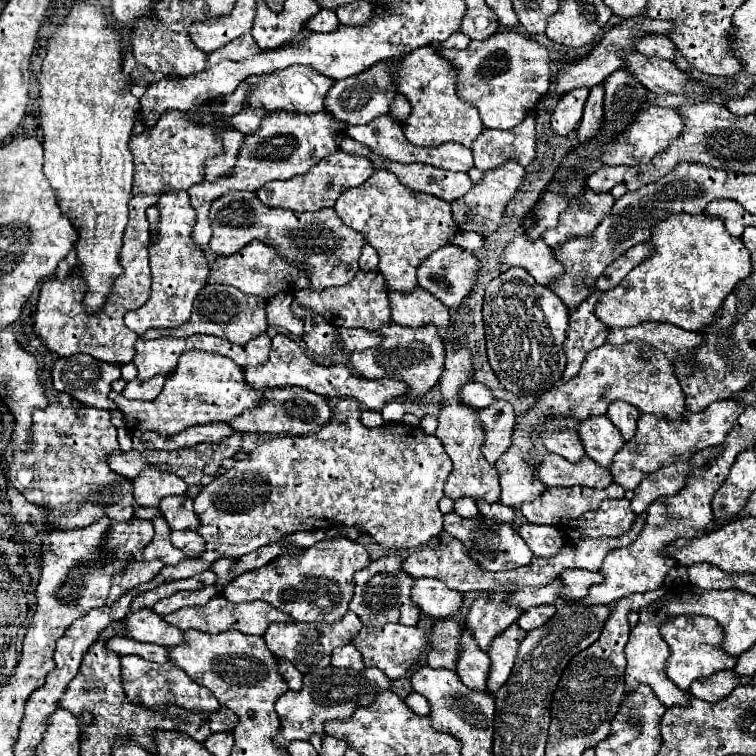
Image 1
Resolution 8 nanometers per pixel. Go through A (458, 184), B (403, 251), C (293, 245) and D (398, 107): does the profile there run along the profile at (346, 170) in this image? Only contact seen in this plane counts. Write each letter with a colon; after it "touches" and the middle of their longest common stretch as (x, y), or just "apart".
A: touches (359, 155)
B: touches (352, 186)
C: touches (289, 208)
D: apart

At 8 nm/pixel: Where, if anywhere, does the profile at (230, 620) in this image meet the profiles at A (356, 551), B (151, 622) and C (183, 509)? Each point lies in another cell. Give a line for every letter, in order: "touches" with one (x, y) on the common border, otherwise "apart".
A: touches (256, 600)
B: touches (172, 624)
C: apart

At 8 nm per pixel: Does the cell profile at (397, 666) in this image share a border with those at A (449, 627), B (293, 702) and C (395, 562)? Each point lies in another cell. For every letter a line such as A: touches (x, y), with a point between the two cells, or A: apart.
A: touches (428, 640)
B: touches (381, 670)
C: touches (389, 623)

